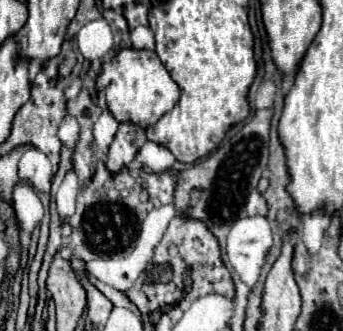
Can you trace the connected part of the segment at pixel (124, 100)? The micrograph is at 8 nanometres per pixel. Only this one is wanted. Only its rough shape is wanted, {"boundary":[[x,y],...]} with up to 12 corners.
{"boundary":[[121,50],[97,90],[117,122],[155,124],[179,100],[153,50]]}

